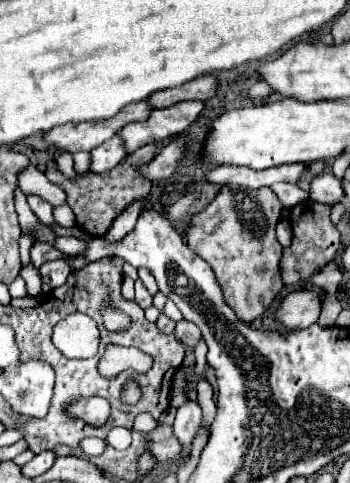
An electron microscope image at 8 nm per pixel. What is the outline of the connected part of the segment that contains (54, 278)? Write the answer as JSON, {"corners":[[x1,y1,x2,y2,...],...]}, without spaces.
{"corners":[[51,260,51,262,45,262,39,268,39,274,41,274,41,280,43,280,43,294,49,296,55,288,59,288,67,282,71,268,65,260]]}

